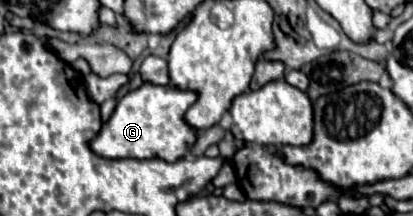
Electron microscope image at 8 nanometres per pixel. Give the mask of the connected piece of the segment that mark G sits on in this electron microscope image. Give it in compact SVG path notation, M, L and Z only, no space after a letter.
M143 84L141 88L125 94L123 98L119 98L119 104L113 112L113 116L109 118L107 124L103 124L101 132L93 138L91 142L91 150L103 158L137 158L137 160L145 160L145 158L161 158L167 162L175 162L179 158L183 158L187 154L187 146L193 146L197 142L197 130L193 126L187 124L185 120L185 112L189 110L189 106L197 100L197 92L193 90L179 90L173 84L167 86L155 86L155 84Z

